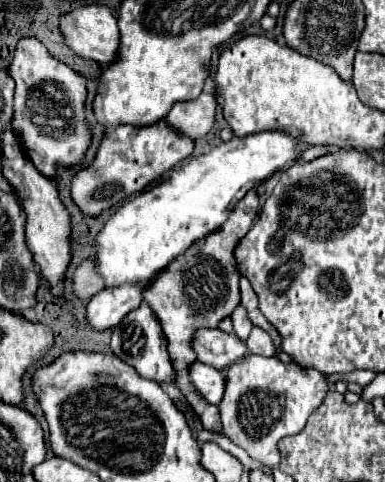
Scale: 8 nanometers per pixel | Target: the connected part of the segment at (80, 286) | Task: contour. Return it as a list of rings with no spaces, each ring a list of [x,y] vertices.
[[[86,259],[76,267],[72,287],[74,287],[74,295],[82,301],[88,301],[96,291],[104,289],[104,287],[100,287],[100,279],[96,279],[96,275],[92,275],[92,259]]]

